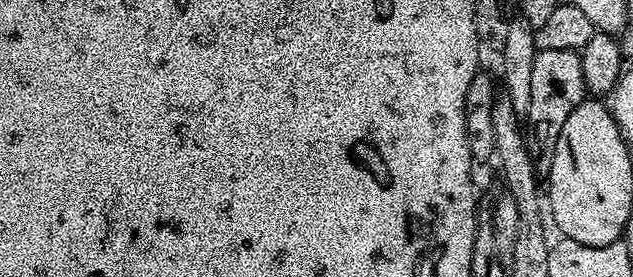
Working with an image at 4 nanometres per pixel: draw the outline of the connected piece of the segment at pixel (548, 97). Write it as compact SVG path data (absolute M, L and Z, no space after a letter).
M536 51L529 89L529 106L525 117L527 147L531 149L532 153L539 154L539 151L543 151L544 154L550 154L556 151L561 126L565 126L569 114L573 114L573 110L577 110L577 106L583 104L587 95L585 74L582 73L582 58L579 52Z

